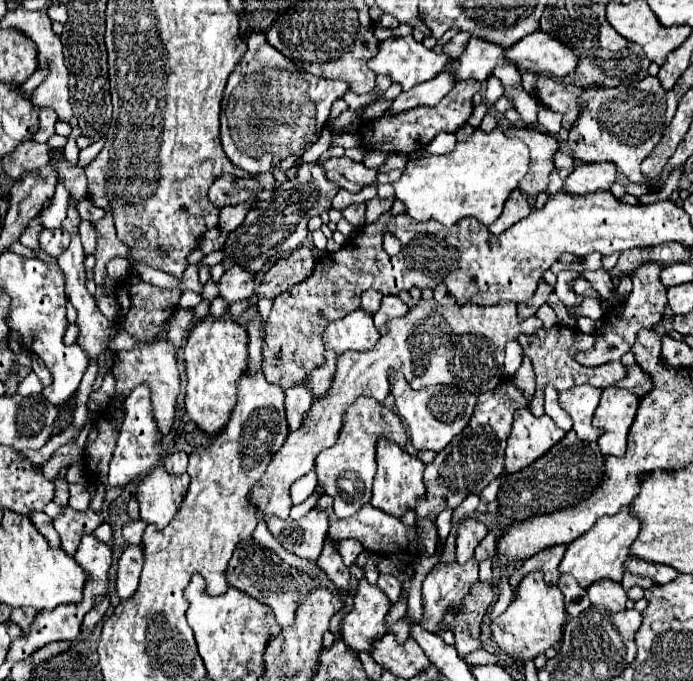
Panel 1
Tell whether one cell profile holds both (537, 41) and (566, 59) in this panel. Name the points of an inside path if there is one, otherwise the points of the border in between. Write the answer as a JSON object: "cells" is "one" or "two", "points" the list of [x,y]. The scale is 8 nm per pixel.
{"cells":"one","points":[[548,49]]}

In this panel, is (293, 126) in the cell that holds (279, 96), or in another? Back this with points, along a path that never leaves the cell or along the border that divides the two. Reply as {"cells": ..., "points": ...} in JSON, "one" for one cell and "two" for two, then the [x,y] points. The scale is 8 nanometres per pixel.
{"cells":"one","points":[[283,110]]}

